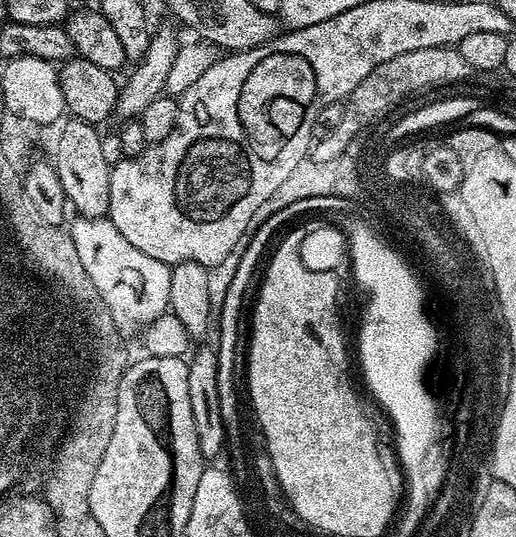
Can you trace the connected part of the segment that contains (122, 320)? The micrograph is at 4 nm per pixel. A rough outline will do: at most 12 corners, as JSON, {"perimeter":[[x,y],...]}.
{"perimeter":[[73,218],[78,257],[117,332],[169,310],[172,267],[111,219]]}

